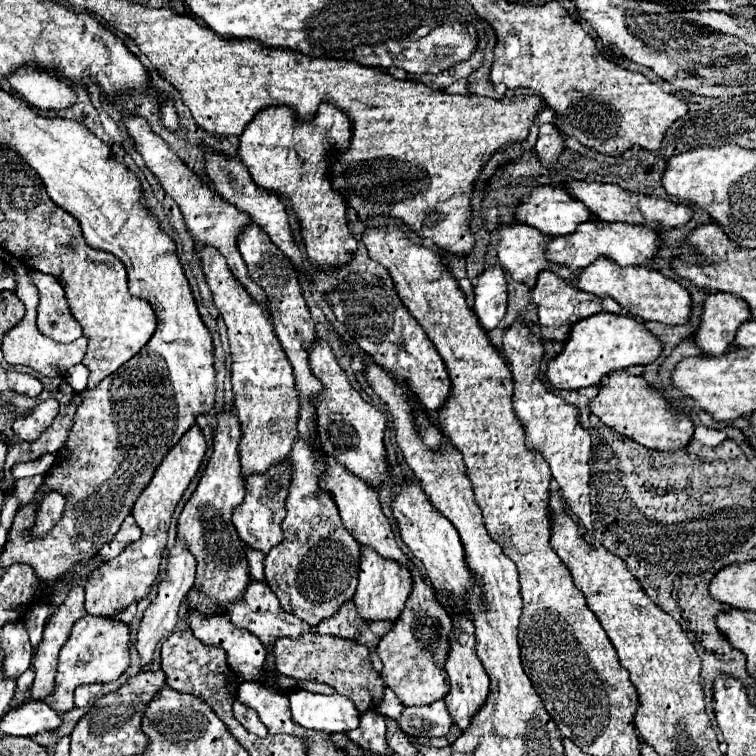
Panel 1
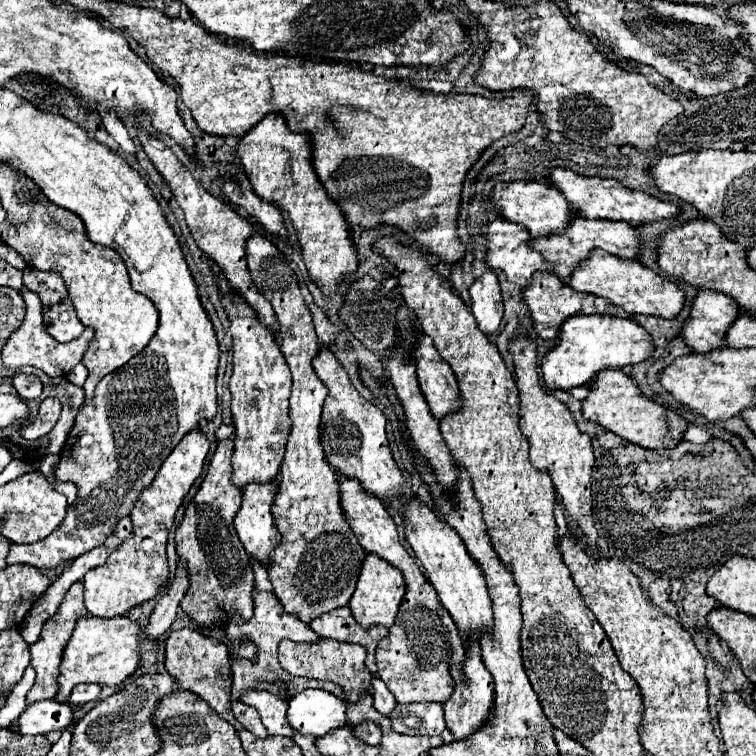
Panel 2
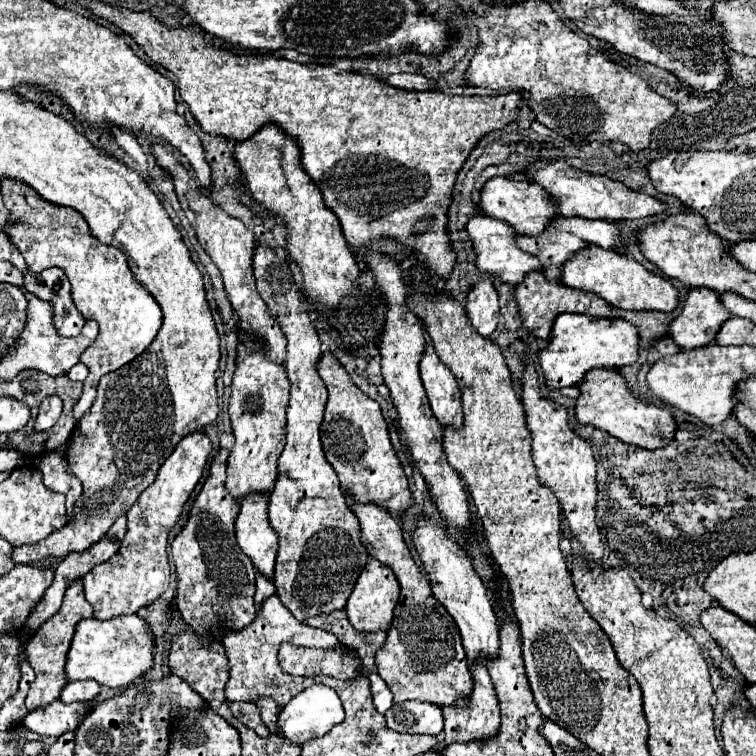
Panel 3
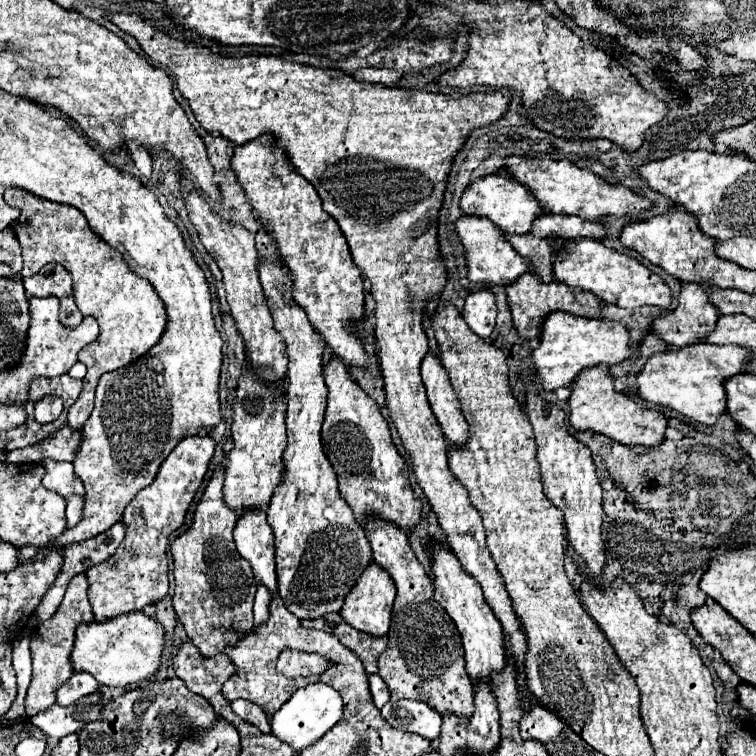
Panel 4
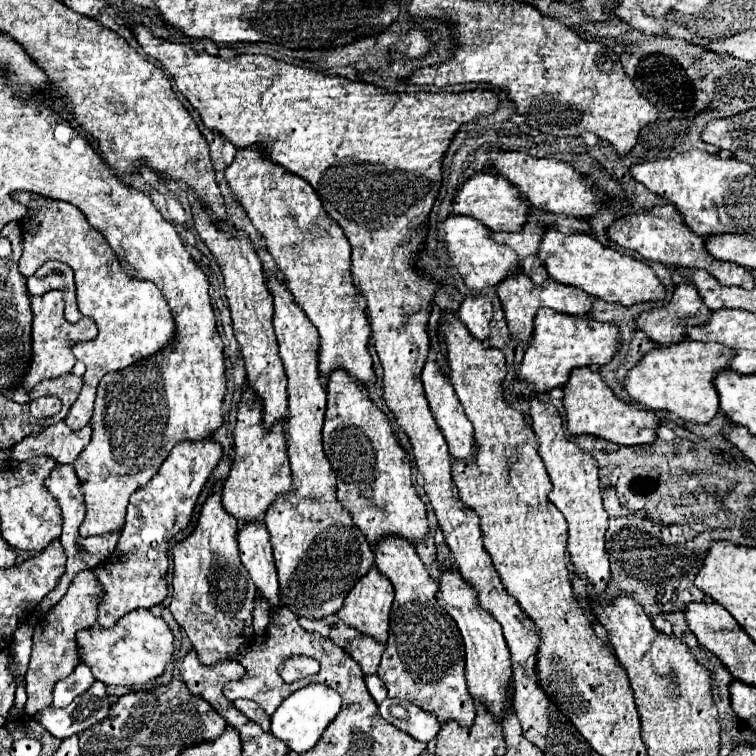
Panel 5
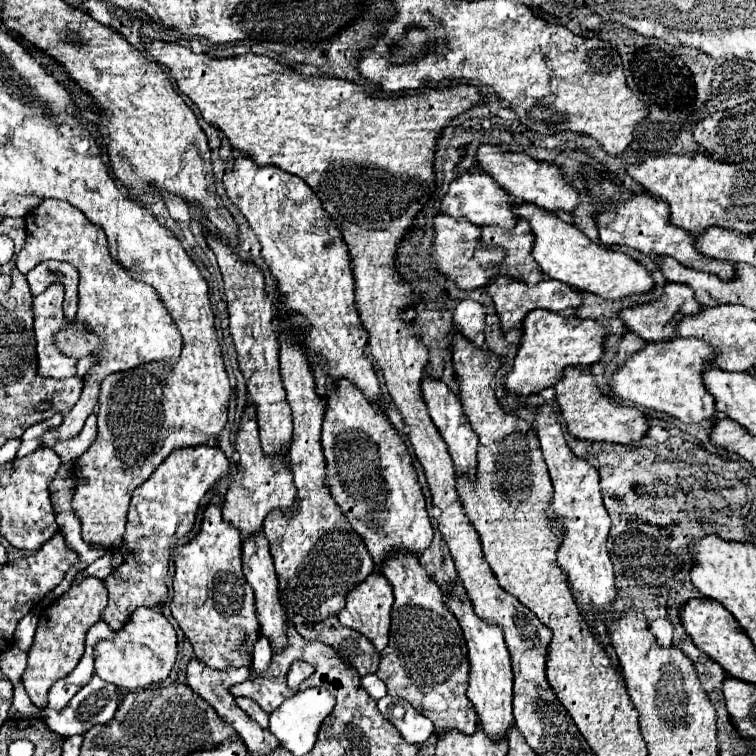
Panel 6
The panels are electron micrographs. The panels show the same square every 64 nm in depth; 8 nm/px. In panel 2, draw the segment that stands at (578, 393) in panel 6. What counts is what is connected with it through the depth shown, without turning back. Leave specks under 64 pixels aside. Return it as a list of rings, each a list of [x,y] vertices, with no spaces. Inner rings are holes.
[[[602,370],[594,376],[594,380],[588,384],[588,396],[582,402],[582,416],[584,420],[596,420],[602,428],[614,432],[616,436],[638,444],[648,450],[664,450],[674,448],[688,426],[684,418],[680,418],[676,412],[648,400],[642,396],[638,386],[632,378],[626,376],[622,370]]]

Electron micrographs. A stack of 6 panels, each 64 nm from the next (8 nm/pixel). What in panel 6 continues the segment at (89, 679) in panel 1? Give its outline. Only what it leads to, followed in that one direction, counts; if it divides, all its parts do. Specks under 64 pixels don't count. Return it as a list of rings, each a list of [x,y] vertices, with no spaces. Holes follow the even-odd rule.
[[[136,608],[128,624],[116,632],[114,640],[102,640],[96,644],[94,674],[130,692],[136,688],[148,688],[168,678],[176,660],[176,652],[176,630],[166,616],[154,608]]]

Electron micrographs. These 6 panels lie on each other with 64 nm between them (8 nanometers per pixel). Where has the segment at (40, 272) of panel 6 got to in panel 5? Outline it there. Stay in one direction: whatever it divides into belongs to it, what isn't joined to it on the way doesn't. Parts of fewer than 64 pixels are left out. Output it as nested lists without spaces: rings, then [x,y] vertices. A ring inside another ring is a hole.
[[[46,262],[42,264],[36,274],[27,278],[28,292],[34,294],[44,294],[52,288],[64,292],[64,302],[66,302],[66,312],[64,318],[68,322],[78,322],[82,316],[76,306],[76,286],[74,286],[74,270],[66,266],[64,262]]]

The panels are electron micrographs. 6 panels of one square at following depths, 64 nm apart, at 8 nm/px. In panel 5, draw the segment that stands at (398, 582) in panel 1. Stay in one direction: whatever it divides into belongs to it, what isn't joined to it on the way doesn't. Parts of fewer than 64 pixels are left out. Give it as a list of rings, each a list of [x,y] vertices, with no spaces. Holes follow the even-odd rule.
[[[376,566],[364,576],[360,578],[360,582],[348,592],[344,606],[338,610],[338,618],[350,626],[360,630],[366,636],[372,636],[376,642],[386,644],[388,640],[388,626],[390,626],[390,608],[392,608],[392,600],[394,600],[394,588],[390,584],[390,580],[376,570]]]

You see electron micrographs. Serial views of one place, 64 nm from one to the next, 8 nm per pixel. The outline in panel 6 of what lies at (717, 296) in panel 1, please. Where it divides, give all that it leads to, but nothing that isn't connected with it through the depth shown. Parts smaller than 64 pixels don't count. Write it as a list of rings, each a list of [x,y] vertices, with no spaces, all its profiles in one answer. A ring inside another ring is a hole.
[[[666,282],[664,288],[662,288],[662,296],[658,300],[648,302],[648,304],[636,304],[632,308],[624,308],[624,310],[618,312],[618,318],[624,322],[624,326],[630,332],[638,334],[646,342],[660,342],[660,340],[674,338],[676,318],[680,320],[680,316],[684,316],[688,312],[698,312],[698,310],[700,310],[700,304],[694,300],[694,292],[686,284]]]

